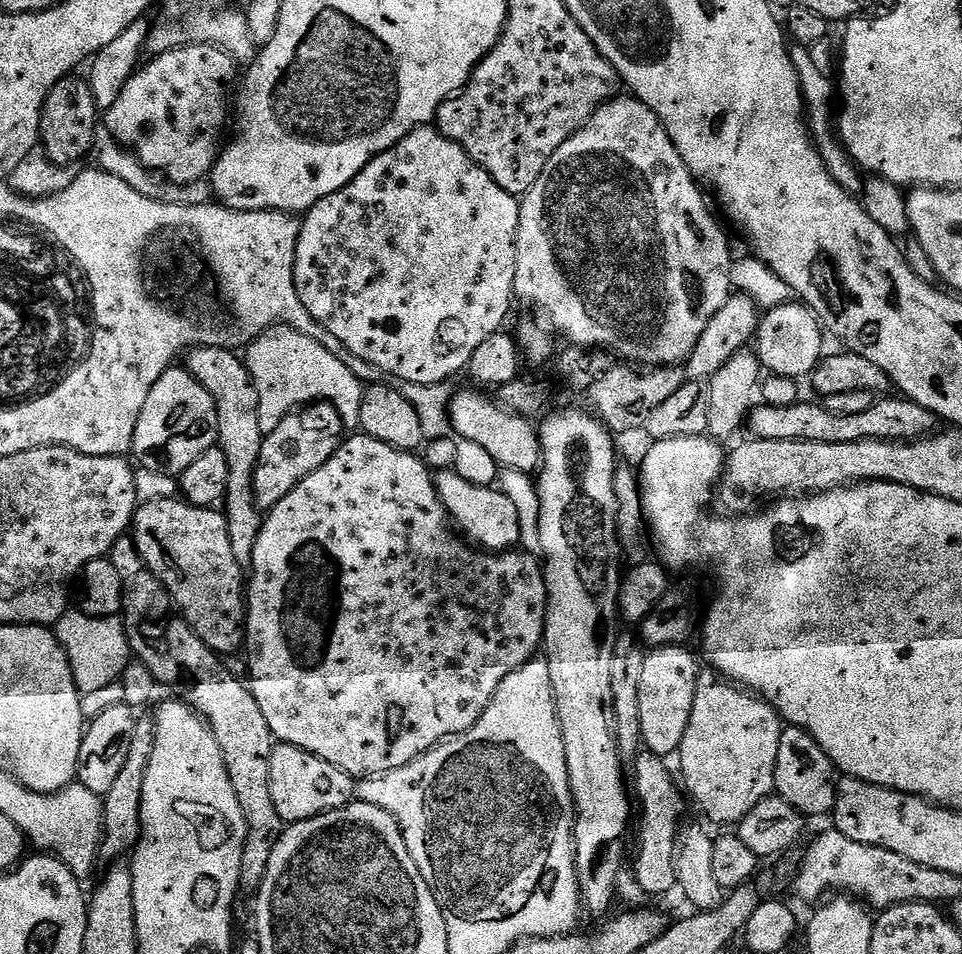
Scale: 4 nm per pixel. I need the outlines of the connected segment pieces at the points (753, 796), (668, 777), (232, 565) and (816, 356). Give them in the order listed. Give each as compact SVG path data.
M701 671L700 677L698 678L698 690L694 694L694 710L690 714L690 726L686 726L686 738L682 738L682 742L680 743L678 759L680 759L681 773L679 772L679 775L682 777L683 787L686 789L690 800L690 795L692 795L693 802L704 811L705 818L703 817L703 819L705 821L713 820L716 824L739 825L740 821L746 818L746 814L750 814L750 810L754 810L754 806L758 806L758 802L767 800L769 796L773 795L774 762L778 762L778 742L780 741L781 731L782 721L779 714L764 701L762 696L758 696L755 692L739 684L734 684L730 680L721 678L715 671Z
M644 750L637 757L634 766L634 796L635 799L636 796L640 799L640 853L636 856L636 884L648 896L664 896L671 888L673 891L677 887L676 846L682 831L680 815L684 812L685 797L674 772L672 777L671 770L664 764L667 763L661 757Z
M177 498L177 500L152 500L149 504L141 503L137 507L136 515L132 517L130 539L135 544L138 554L144 559L144 565L150 569L154 578L158 578L158 582L162 582L162 586L168 592L168 599L178 609L179 615L183 616L191 624L192 629L198 634L198 638L202 638L202 642L206 642L208 648L224 658L228 658L231 652L236 652L239 648L241 651L246 640L246 576L245 573L244 576L240 573L243 572L242 566L238 562L238 558L234 558L234 546L230 542L227 515L216 508L199 508L183 498Z
M803 302L783 304L778 308L767 309L763 313L760 326L754 339L754 351L760 357L760 367L773 376L785 376L799 381L811 377L825 355L825 329L816 313Z

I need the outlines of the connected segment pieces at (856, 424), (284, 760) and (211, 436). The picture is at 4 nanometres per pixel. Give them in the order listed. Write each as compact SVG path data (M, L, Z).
M888 398L877 399L870 406L870 410L864 410L860 414L842 414L837 416L829 408L825 408L823 403L805 404L799 402L794 405L772 406L761 403L753 407L748 414L746 428L757 440L809 440L810 442L862 442L863 440L895 440L897 442L911 442L914 440L923 440L937 431L938 417L926 406L918 406L918 402L907 398L900 400L884 400Z
M277 743L272 750L270 782L278 818L285 825L297 824L318 818L327 812L336 812L353 803L357 781L338 766L310 754L293 744Z
M173 366L154 382L154 390L150 390L150 398L146 398L142 414L138 414L131 455L140 459L141 469L176 478L188 469L190 462L217 447L219 429L212 395L188 373L187 367Z

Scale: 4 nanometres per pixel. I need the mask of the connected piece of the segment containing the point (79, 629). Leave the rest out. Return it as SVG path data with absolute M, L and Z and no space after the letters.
M69 610L54 625L56 639L64 647L72 667L76 688L83 695L93 694L111 684L117 683L130 661L128 633L124 630L123 619L106 616L88 616L79 610Z

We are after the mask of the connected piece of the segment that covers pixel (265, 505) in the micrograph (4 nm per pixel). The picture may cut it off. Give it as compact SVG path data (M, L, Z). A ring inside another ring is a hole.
M320 402L293 412L265 435L256 467L256 502L261 509L271 510L275 504L282 502L290 490L297 488L338 451L346 436L344 420L340 416L343 415L337 409Z

